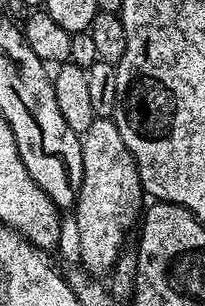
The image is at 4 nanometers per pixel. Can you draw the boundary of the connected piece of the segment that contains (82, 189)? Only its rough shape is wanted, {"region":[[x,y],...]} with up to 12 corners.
{"region":[[110,117],[81,135],[79,264],[115,266],[144,190]]}

